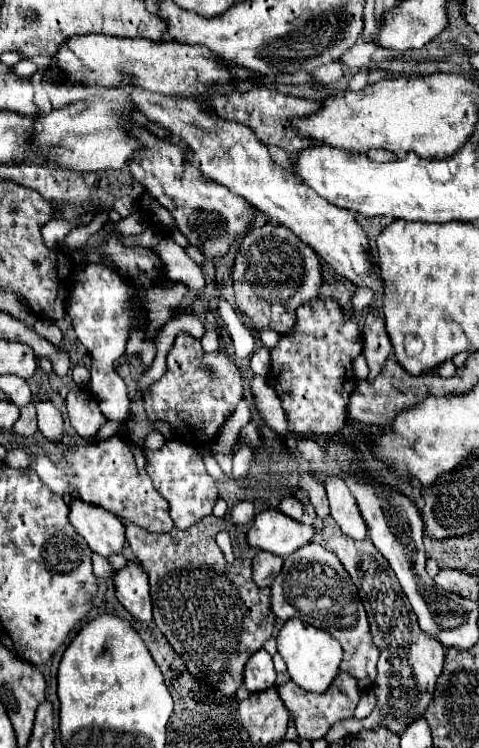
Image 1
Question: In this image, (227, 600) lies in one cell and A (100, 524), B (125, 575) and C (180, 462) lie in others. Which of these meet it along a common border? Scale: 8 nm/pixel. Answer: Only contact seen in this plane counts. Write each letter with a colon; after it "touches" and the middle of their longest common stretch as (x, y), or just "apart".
A: touches (124, 532)
B: touches (149, 586)
C: touches (193, 524)

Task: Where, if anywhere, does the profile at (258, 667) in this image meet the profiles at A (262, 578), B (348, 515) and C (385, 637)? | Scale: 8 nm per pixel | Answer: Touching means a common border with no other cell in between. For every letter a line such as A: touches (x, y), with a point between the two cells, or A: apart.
A: apart
B: apart
C: apart

